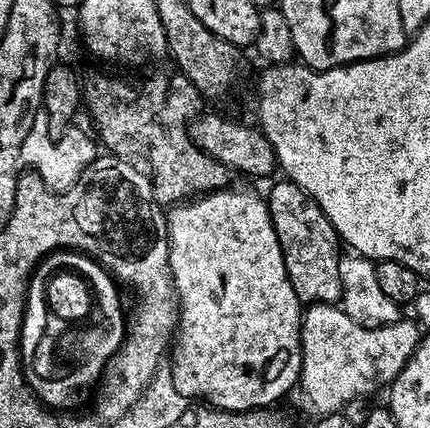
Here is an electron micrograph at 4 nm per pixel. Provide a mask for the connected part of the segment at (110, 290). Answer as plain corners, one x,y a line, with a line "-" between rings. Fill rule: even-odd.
58,250
50,252
44,257
41,264
37,266
33,271
33,275
30,277
29,290
25,301
25,314
21,322
21,343
19,345
19,354
31,354
33,352
33,346
37,342
37,336
39,336
39,310
41,310
41,302
47,302
46,300
46,284
48,279
55,271
70,270
80,274
87,283
89,283
92,289
92,295
95,301
95,306
98,312
104,313
107,316
107,322
109,322
109,332
107,330
93,330
93,332
84,332
81,330
78,333
78,343
83,350
83,366
79,366
73,374
69,374
67,380
63,380
63,384
43,384
41,390
43,390
43,397
41,402
49,407
53,402
65,402
67,394
71,392
69,388
81,387
83,388
83,382
87,382
89,378
99,378
95,375
95,372
103,374
105,363
103,358
112,357
116,351
118,351
124,336
113,336
111,332
117,330
117,328
124,328
125,325
125,310
121,308
121,302
117,294
116,281
112,278
112,275
108,273
104,267
102,267
96,260
90,259
84,253
79,253
75,250

